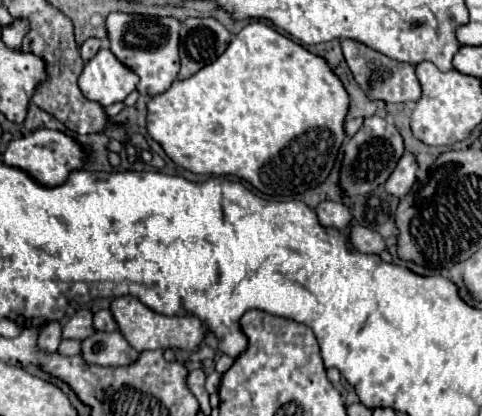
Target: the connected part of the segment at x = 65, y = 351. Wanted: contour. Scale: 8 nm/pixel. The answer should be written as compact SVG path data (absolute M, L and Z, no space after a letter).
M62 340L58 346L58 354L62 354L62 356L80 354L80 342L78 340Z

